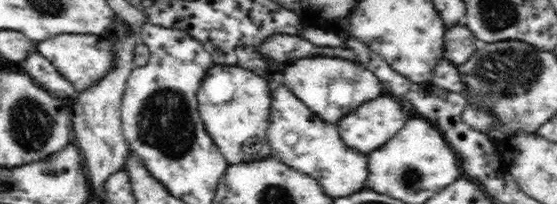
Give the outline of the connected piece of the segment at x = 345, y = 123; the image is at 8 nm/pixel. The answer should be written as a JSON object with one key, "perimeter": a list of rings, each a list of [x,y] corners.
{"perimeter":[[[386,92],[381,93],[376,98],[362,102],[360,106],[356,106],[354,110],[350,110],[348,114],[344,114],[336,122],[342,140],[349,147],[358,148],[362,152],[376,150],[382,147],[383,144],[386,144],[406,124],[406,120],[410,118],[410,114],[404,112],[402,104],[396,98],[382,96],[382,94],[386,94]]]}

